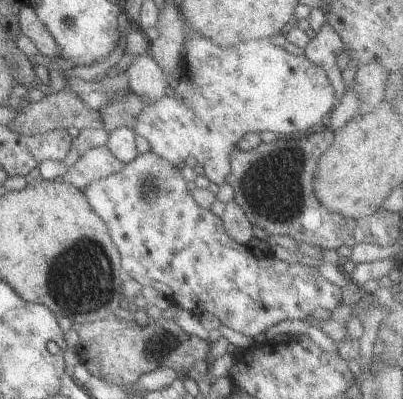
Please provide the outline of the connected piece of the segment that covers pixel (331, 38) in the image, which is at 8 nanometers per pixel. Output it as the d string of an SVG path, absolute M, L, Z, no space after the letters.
M326 25L319 27L319 30L315 32L315 37L307 41L307 45L303 47L303 55L322 67L323 71L331 84L334 92L334 99L336 103L339 103L341 95L346 91L345 83L341 78L341 73L337 68L335 58L343 51L343 43L339 39L339 35Z

